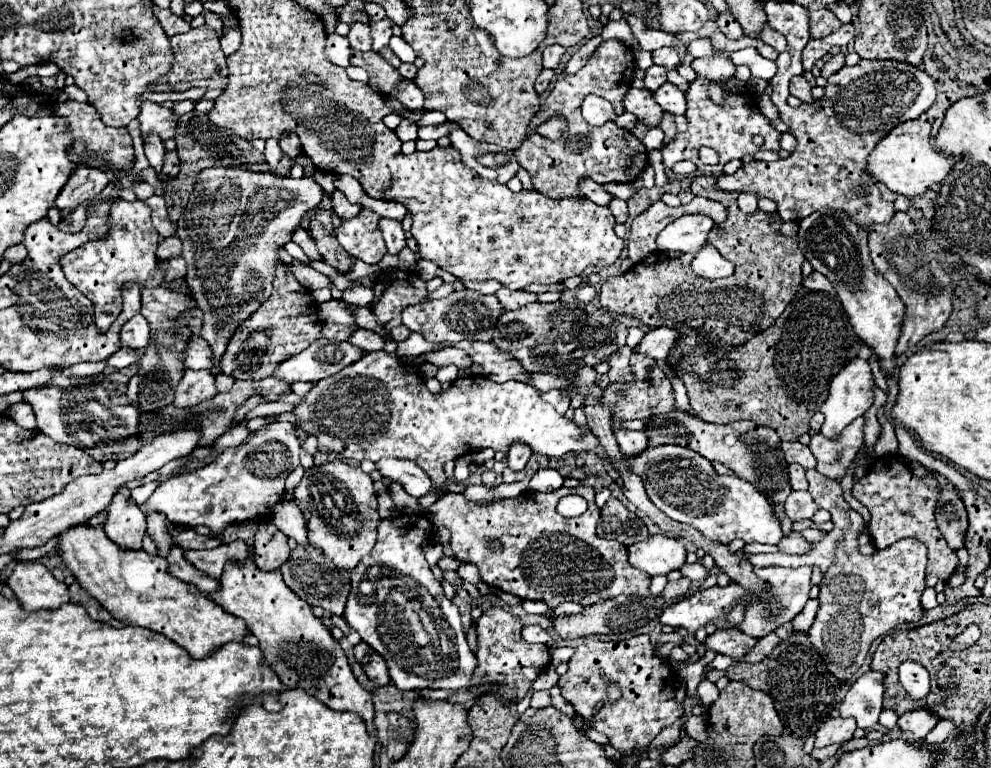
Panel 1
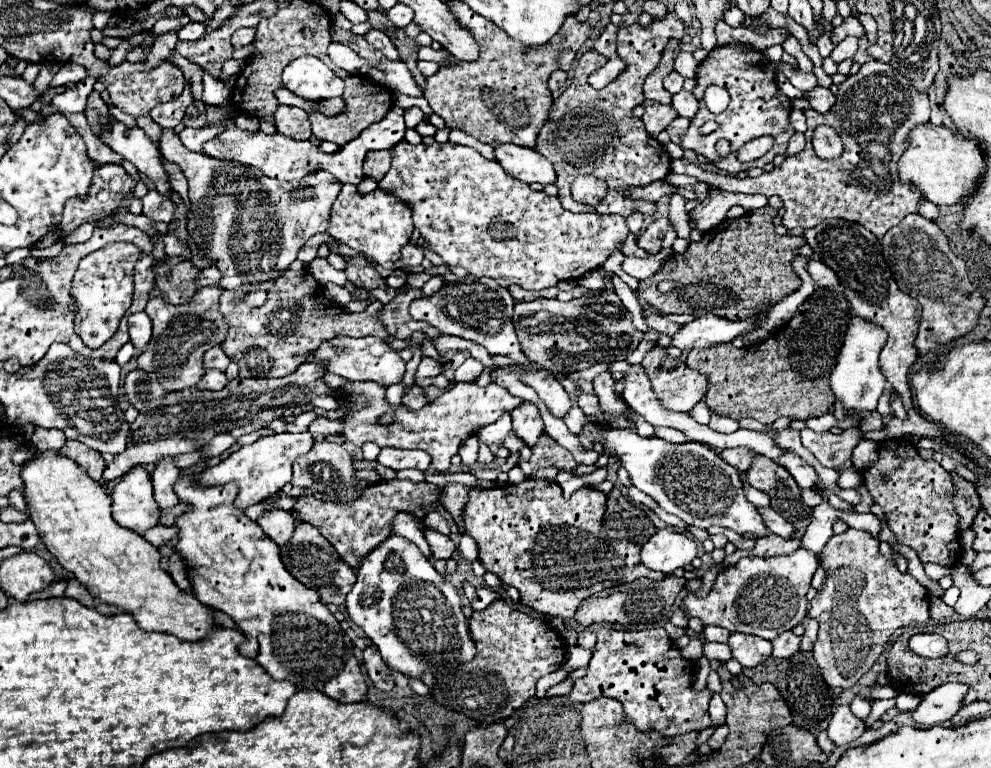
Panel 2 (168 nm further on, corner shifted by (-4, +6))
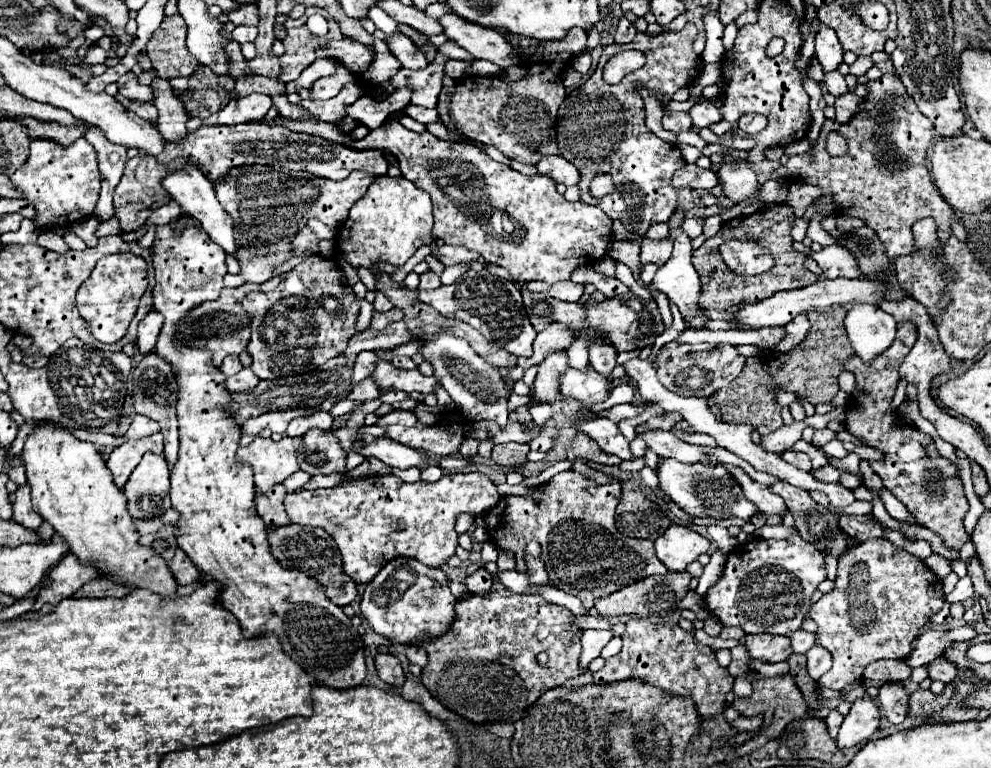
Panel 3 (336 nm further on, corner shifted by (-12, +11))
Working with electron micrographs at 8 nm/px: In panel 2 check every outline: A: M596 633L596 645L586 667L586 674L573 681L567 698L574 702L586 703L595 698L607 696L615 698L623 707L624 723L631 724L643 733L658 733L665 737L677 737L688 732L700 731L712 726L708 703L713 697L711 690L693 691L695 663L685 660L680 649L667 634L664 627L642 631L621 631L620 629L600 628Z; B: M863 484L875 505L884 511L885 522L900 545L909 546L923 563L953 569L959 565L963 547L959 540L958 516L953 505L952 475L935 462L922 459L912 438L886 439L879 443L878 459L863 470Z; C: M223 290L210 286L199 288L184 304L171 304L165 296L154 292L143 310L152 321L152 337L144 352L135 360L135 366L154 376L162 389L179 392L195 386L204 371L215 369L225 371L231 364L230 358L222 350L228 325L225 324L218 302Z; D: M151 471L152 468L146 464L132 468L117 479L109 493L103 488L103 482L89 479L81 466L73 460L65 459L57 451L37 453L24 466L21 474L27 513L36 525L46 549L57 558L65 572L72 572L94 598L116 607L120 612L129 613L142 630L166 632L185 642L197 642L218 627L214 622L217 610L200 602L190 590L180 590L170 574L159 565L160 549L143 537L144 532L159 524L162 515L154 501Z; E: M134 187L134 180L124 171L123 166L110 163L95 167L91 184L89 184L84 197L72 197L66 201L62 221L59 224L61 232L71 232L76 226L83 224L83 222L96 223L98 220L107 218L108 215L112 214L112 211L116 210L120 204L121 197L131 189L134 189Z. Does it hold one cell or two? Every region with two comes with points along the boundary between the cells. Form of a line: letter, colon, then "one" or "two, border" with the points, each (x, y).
A: one
B: one
C: two, border (220, 345), (213, 344), (203, 354), (202, 365), (205, 369)
D: two, border (109, 493), (112, 518), (121, 526), (142, 535)
E: one

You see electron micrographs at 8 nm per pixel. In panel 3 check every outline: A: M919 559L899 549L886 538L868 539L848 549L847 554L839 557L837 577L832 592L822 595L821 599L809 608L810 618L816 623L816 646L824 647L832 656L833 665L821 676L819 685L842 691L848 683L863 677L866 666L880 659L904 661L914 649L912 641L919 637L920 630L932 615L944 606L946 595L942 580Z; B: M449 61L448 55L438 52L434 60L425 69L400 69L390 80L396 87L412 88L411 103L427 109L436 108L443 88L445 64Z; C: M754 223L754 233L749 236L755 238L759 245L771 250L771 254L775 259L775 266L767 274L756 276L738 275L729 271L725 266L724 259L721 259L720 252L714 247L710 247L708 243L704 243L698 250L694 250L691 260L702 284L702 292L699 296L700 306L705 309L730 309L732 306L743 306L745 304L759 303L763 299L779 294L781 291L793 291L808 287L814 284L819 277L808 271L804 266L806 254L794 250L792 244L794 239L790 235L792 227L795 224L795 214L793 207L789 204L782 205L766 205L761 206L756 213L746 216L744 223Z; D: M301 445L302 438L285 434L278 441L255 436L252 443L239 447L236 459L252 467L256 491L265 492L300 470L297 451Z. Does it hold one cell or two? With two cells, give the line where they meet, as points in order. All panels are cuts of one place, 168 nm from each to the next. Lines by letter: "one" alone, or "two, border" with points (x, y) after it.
A: one
B: one
C: one
D: one

